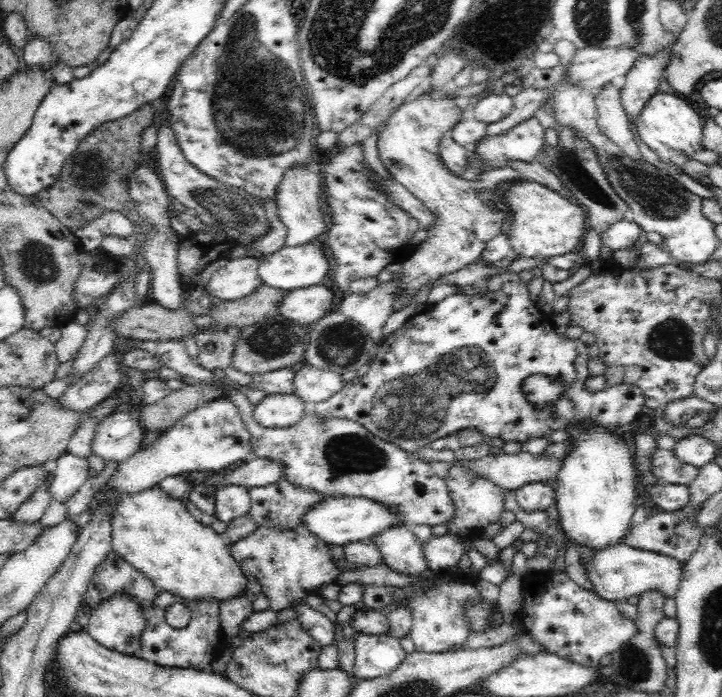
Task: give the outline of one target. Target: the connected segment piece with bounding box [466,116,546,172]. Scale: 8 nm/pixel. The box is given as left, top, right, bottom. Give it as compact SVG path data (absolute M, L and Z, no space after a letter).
M532 116L508 132L486 134L472 147L474 156L468 156L466 169L471 168L475 157L481 162L480 172L508 165L510 161L532 162L536 155L544 151L545 130L541 122Z

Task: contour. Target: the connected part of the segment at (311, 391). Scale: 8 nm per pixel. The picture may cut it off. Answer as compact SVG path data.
M306 365L296 371L292 393L307 407L329 400L343 386L340 374Z

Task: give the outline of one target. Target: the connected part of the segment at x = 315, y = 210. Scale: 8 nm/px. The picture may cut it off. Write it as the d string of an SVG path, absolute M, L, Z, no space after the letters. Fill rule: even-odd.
M311 162L296 164L294 168L288 168L282 174L273 198L278 207L279 218L288 230L285 246L300 246L310 243L328 228L322 188L320 171L313 171Z

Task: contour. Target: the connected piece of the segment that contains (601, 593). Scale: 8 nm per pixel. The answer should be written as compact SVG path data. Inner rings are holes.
M618 543L599 551L593 551L587 558L580 558L586 577L592 584L592 592L607 601L626 600L630 596L640 596L648 590L657 590L672 598L678 590L682 563L674 557L662 553L643 551L630 545Z

